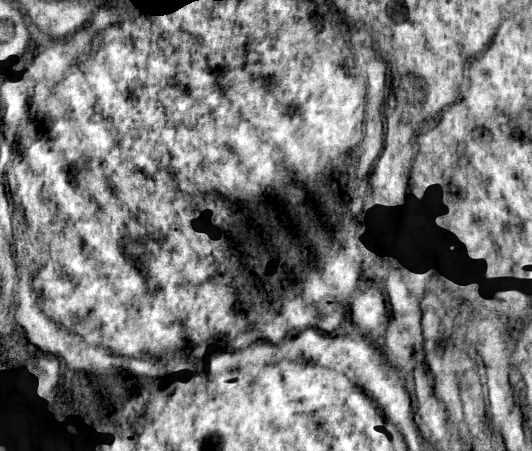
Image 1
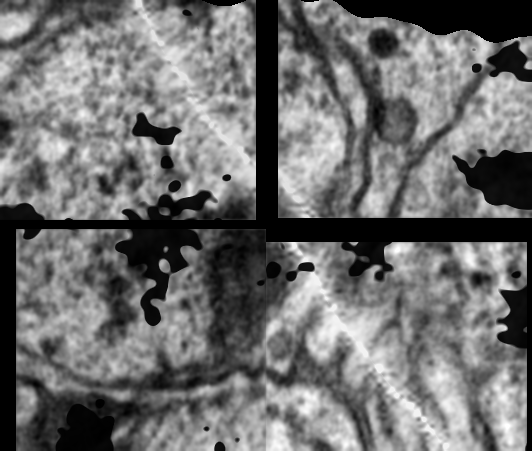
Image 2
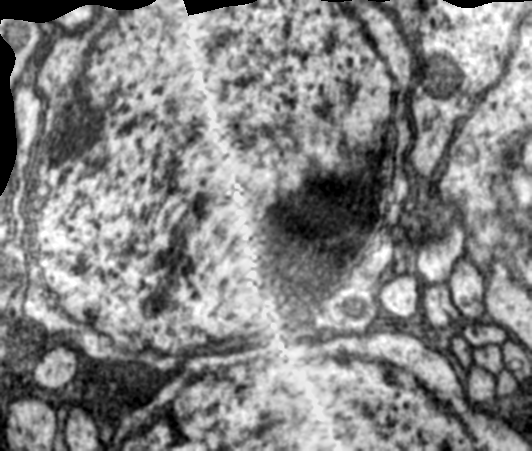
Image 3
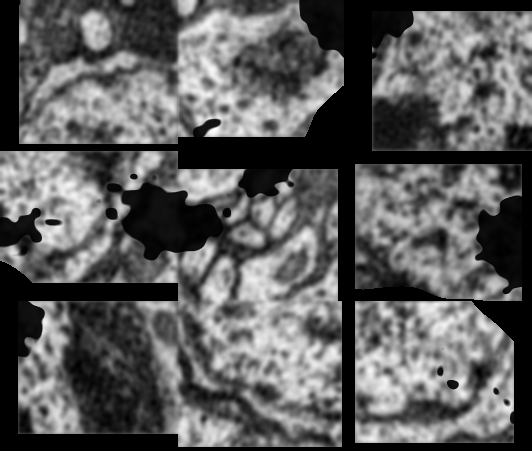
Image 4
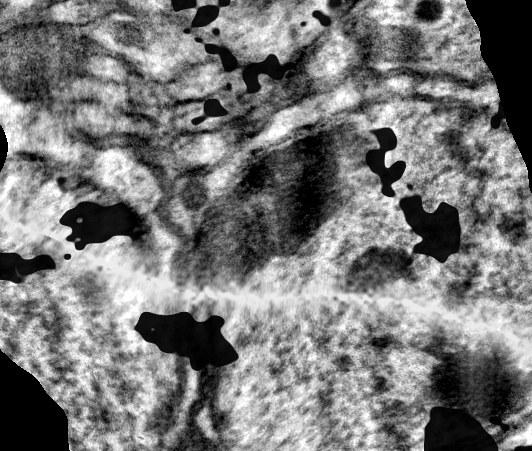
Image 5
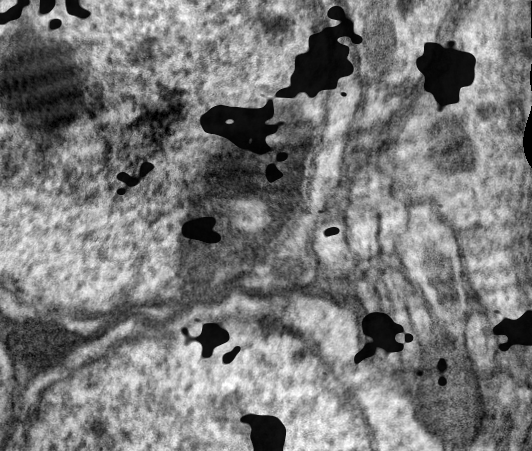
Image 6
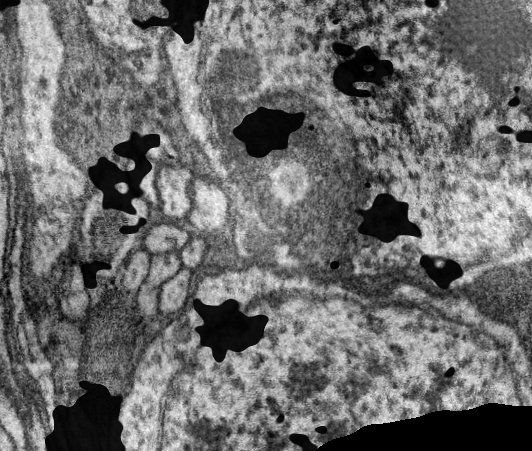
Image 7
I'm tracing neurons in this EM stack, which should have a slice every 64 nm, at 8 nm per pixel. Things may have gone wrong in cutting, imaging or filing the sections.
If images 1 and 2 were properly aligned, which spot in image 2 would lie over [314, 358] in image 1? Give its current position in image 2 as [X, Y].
[271, 410]

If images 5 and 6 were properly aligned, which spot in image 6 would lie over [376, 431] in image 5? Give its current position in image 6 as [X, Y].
[24, 194]

